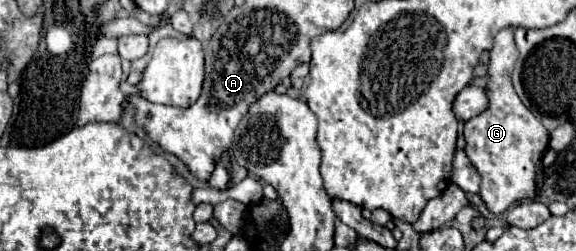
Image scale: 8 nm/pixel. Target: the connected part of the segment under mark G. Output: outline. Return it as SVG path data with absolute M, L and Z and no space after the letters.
M513 27L497 33L489 61L489 109L465 123L465 153L481 175L481 199L495 215L505 213L511 205L535 197L535 167L549 147L549 131L521 103L513 85L511 71L517 63L517 45Z

